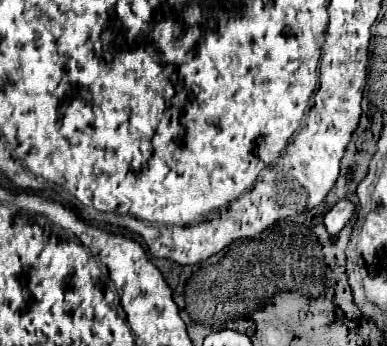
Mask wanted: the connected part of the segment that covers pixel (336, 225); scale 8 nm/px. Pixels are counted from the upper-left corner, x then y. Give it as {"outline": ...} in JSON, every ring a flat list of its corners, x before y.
{"outline":[[340,200,340,202,336,202,336,204,328,210,328,214,324,216,324,224,326,224,328,232,330,232,330,234,338,234,338,232,352,220,354,212,356,212,356,206,354,206,350,200]]}

